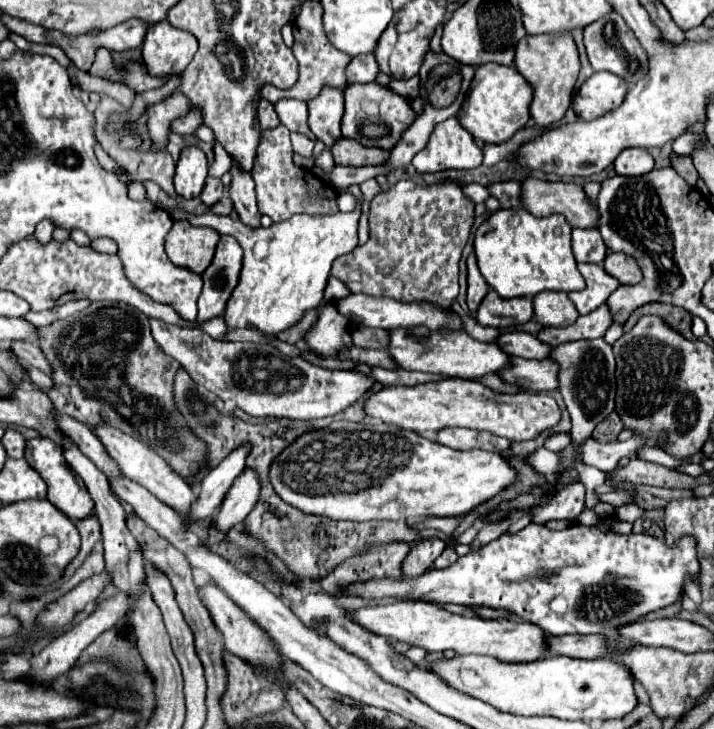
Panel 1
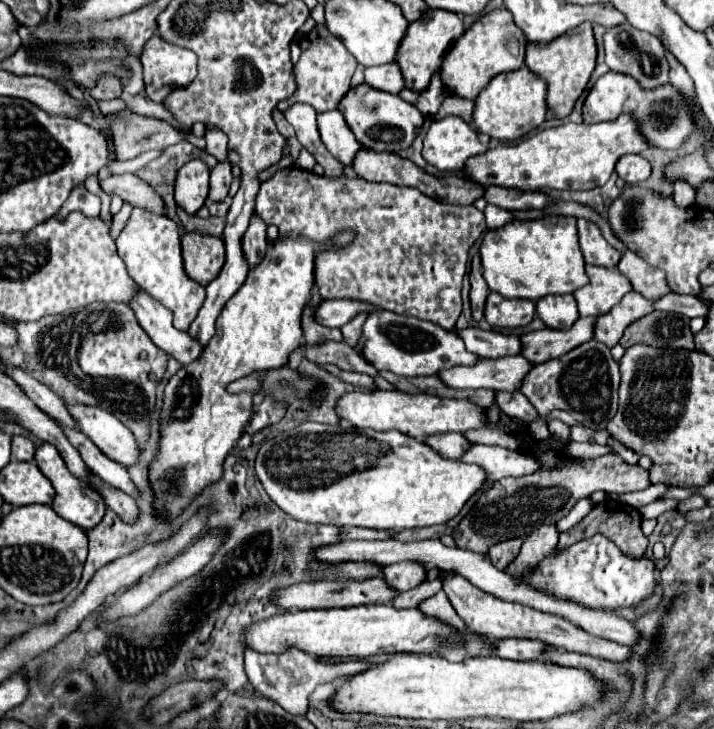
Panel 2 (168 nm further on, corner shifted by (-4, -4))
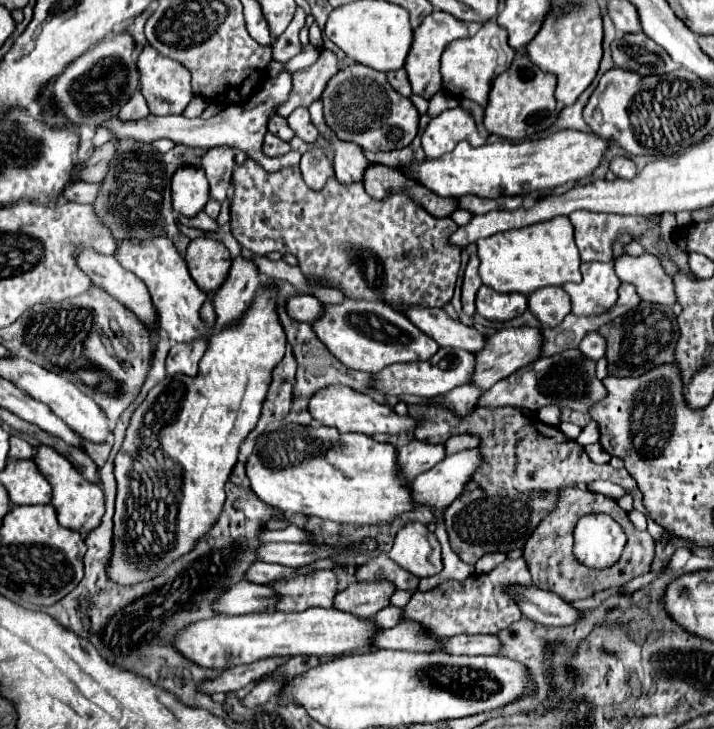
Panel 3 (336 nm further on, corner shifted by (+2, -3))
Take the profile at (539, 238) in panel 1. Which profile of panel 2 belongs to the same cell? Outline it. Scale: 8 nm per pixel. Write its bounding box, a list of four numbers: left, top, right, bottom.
[480,214,588,300]

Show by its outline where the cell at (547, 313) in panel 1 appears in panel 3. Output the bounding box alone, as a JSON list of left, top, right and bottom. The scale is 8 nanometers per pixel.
[528,287,570,327]

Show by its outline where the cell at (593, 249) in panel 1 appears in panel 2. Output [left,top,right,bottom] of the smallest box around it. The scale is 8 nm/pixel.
[578,218,622,268]

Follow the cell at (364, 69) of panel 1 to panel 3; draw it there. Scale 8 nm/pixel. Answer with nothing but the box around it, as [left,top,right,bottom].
[388,71,412,97]

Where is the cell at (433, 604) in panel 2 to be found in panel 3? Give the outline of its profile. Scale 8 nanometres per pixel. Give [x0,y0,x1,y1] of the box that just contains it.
[372,623,440,651]

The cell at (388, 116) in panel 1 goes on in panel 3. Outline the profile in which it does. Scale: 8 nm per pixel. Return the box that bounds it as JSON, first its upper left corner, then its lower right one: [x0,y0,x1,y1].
[322,63,418,151]

